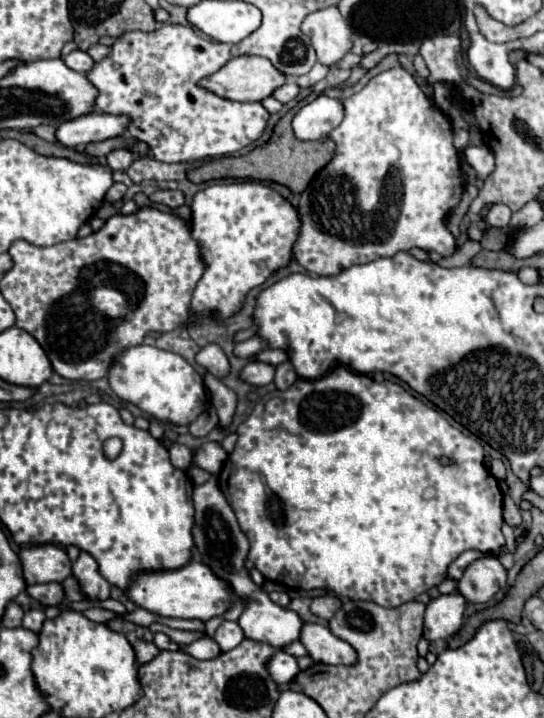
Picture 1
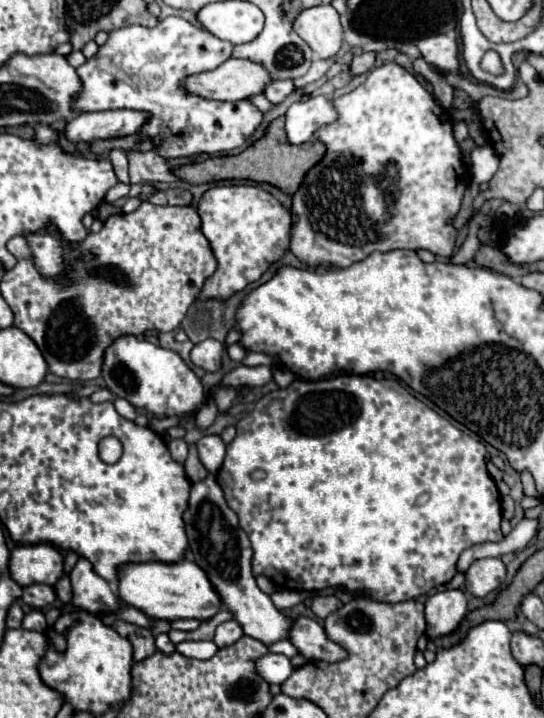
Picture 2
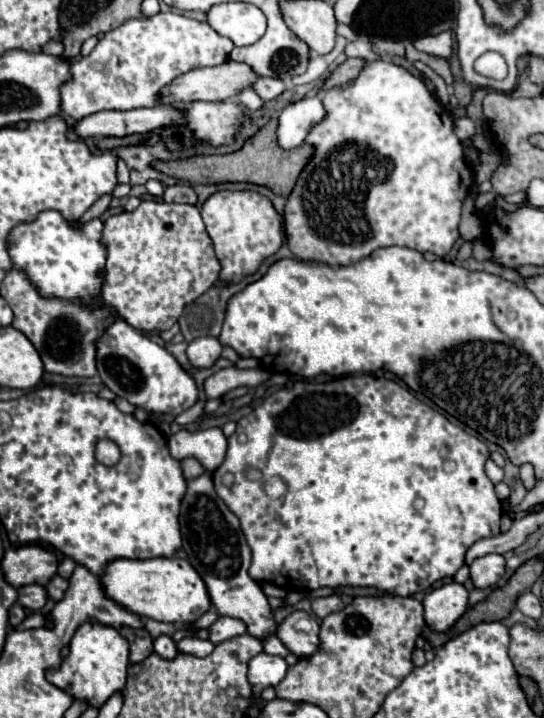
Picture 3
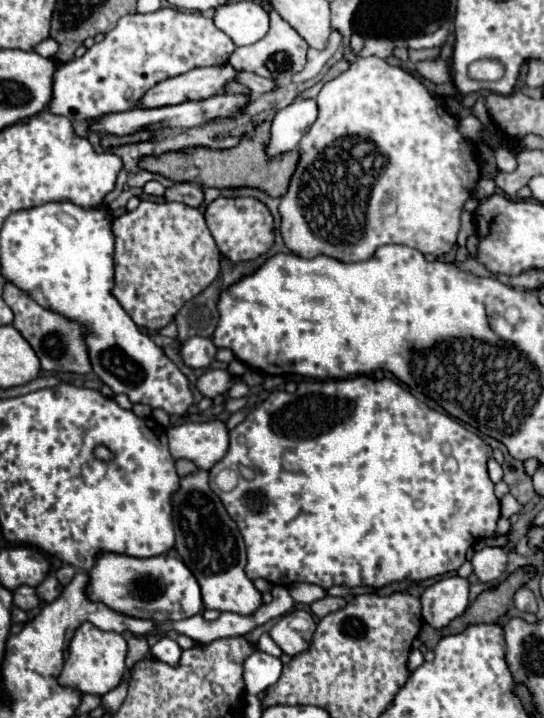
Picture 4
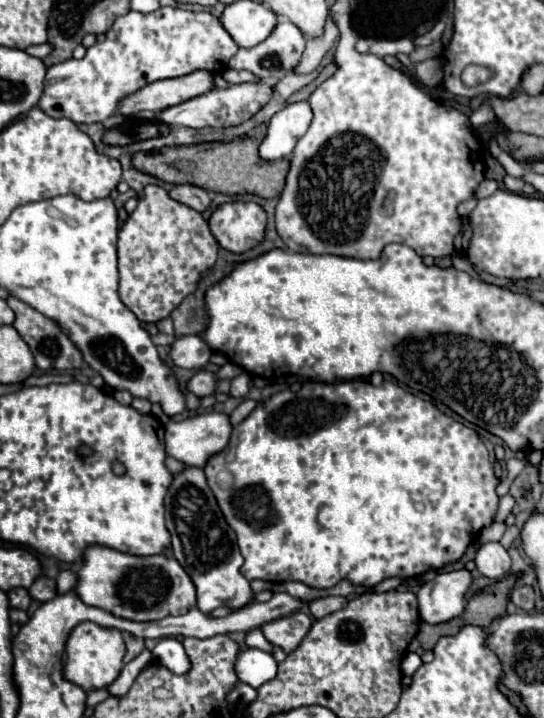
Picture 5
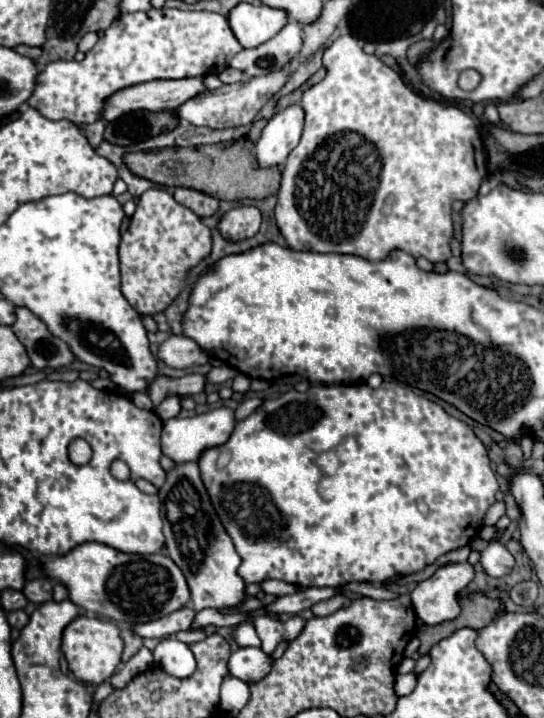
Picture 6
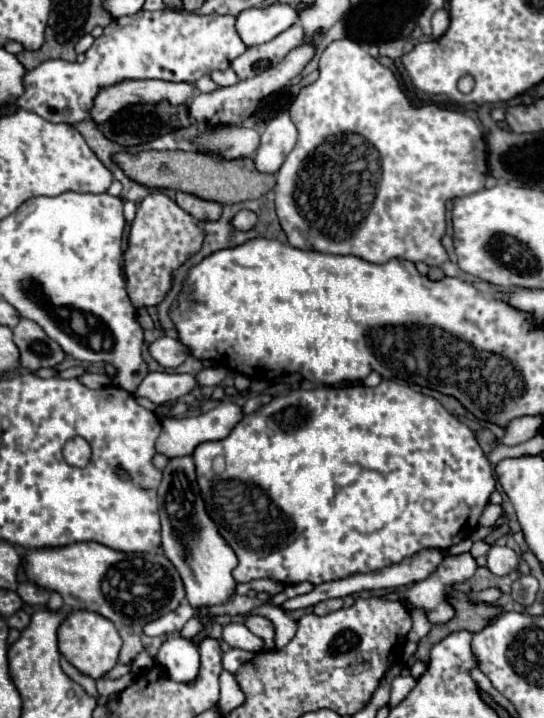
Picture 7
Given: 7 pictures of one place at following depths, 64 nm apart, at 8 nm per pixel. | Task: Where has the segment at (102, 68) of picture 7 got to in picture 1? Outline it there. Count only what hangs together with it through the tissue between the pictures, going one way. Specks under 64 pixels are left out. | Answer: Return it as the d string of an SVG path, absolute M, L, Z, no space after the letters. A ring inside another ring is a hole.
M162 24L158 32L126 32L112 44L112 54L98 62L86 76L98 88L100 96L96 108L106 114L128 116L128 126L123 130L123 138L136 138L150 146L150 156L174 164L174 162L198 162L204 158L230 156L244 146L256 142L268 128L270 114L260 102L234 102L220 98L200 86L200 80L218 72L230 60L228 44L214 44L204 40L194 28L180 24Z

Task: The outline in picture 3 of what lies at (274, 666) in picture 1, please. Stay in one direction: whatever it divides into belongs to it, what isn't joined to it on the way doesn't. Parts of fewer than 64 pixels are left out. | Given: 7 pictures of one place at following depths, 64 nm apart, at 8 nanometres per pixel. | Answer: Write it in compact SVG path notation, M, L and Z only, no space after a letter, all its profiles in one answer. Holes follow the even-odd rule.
M266 652L252 658L248 666L248 680L256 686L256 694L260 694L266 686L280 684L288 672L288 664L282 656L270 656Z

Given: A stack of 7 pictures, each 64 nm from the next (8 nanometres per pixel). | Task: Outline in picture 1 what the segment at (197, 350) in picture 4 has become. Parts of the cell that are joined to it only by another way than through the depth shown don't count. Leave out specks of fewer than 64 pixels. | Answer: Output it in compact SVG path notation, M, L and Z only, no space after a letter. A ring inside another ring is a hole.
M208 344L206 348L202 348L196 356L198 364L202 364L210 374L214 374L216 378L224 378L230 372L230 362L226 358L226 354L222 352L220 346L216 344Z

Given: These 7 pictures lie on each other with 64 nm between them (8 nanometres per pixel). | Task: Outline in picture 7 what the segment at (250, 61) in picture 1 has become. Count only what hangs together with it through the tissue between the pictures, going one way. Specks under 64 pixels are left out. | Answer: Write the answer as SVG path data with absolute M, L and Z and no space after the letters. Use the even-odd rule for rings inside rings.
M136 80L136 82L120 82L120 86L110 86L108 90L100 90L96 96L96 106L92 108L92 120L98 124L104 124L110 120L116 112L120 112L126 106L132 104L160 104L168 100L172 106L182 106L192 94L196 86L190 82L164 82L164 80Z

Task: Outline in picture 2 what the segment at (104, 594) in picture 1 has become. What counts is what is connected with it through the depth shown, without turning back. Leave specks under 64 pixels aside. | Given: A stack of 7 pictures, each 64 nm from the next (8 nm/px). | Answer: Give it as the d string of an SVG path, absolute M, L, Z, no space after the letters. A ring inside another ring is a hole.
M80 558L70 570L70 580L74 588L74 604L82 610L98 614L104 610L120 608L110 584L94 572L92 564L86 558Z

